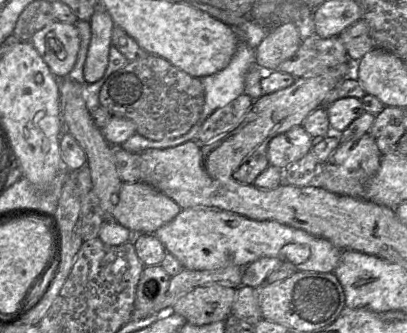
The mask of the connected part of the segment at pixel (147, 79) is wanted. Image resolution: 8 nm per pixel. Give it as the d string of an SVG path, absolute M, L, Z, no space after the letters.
M148 55L112 73L100 90L99 102L112 116L133 121L136 133L149 140L161 141L186 134L198 122L205 92L200 79L162 58Z

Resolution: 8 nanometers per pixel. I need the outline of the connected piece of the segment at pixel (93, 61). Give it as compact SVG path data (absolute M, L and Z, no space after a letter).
M97 4L90 20L91 41L84 65L86 83L94 83L102 78L108 65L112 31L115 24L107 10Z

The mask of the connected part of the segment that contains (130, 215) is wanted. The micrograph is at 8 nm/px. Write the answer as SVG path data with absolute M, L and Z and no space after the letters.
M144 182L123 183L112 217L107 219L114 219L134 234L154 234L160 227L172 221L181 210L182 208L174 200L149 184Z

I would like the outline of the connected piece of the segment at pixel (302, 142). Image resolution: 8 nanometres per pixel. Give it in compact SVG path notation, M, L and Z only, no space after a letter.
M295 126L273 137L267 149L269 165L286 169L309 153L314 140L302 126Z

